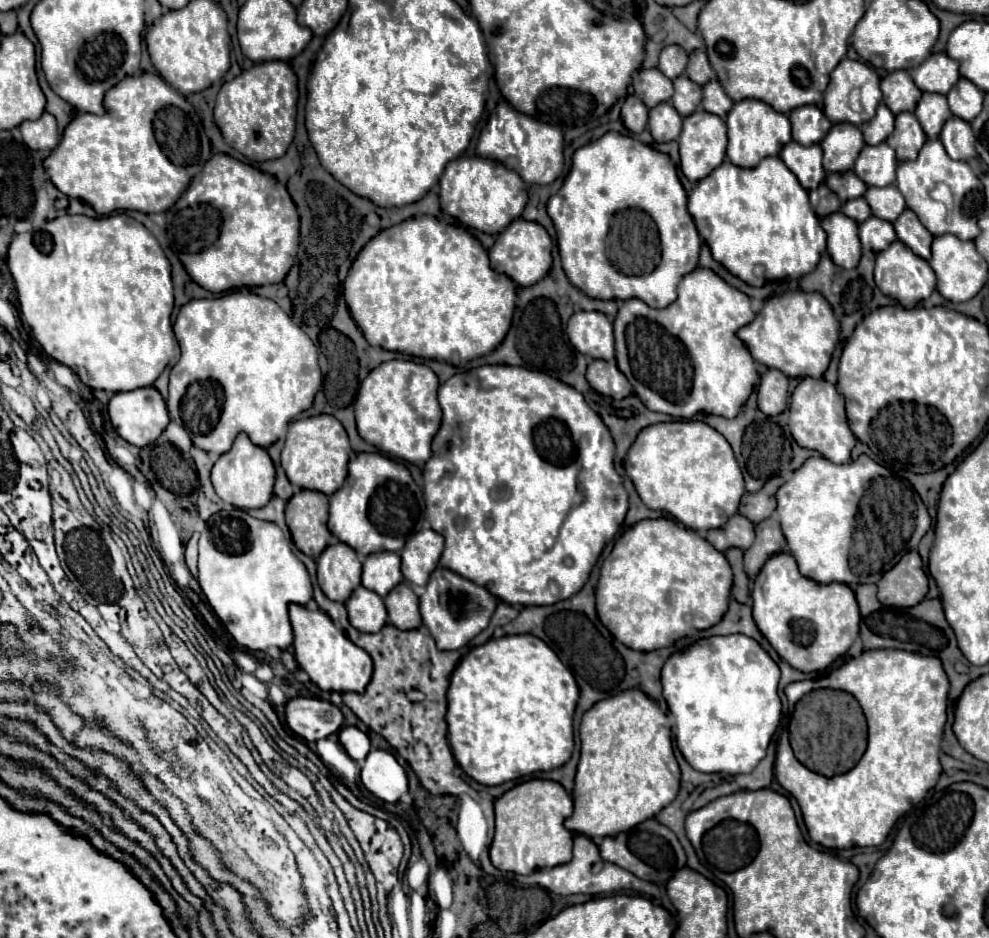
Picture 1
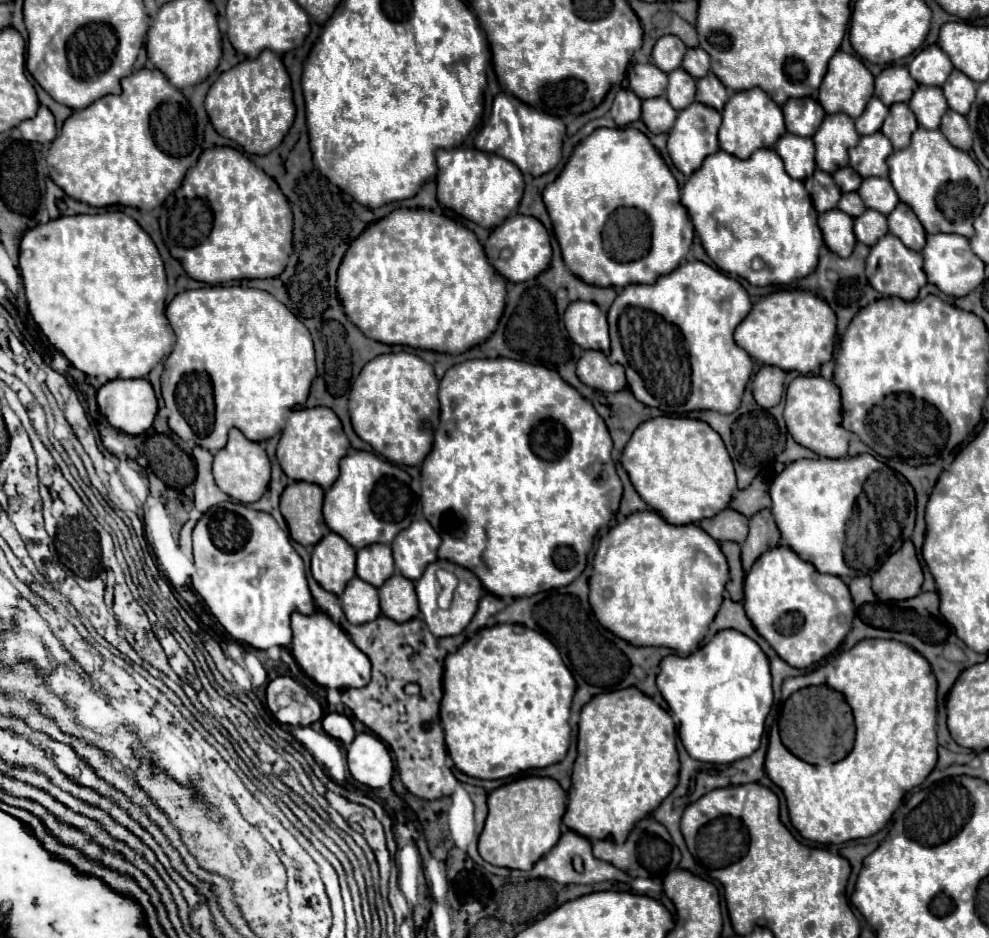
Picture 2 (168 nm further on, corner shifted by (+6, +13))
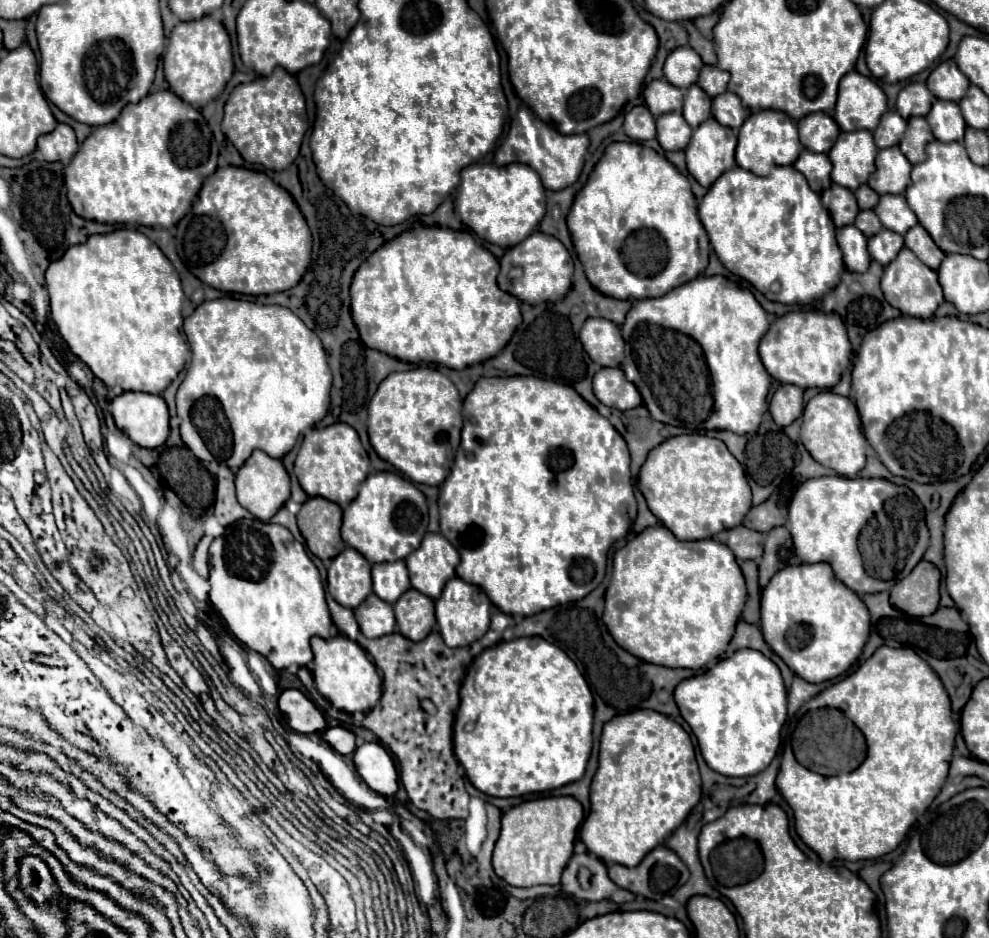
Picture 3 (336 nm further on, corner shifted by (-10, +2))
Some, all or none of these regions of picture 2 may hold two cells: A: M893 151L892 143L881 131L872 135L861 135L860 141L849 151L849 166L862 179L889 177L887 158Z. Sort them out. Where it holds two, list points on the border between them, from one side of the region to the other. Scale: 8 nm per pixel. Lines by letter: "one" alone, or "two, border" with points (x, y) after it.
A: one

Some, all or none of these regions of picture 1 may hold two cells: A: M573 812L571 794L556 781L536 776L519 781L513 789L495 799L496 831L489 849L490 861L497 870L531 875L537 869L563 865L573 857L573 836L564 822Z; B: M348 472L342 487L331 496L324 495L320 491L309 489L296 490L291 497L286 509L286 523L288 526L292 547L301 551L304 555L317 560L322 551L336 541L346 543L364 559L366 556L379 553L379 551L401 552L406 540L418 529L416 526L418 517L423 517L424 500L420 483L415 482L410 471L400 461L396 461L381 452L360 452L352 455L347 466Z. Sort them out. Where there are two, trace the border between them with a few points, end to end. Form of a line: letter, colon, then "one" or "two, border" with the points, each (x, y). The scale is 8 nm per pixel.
A: one
B: two, border (329, 496), (328, 517), (325, 525), (336, 540)

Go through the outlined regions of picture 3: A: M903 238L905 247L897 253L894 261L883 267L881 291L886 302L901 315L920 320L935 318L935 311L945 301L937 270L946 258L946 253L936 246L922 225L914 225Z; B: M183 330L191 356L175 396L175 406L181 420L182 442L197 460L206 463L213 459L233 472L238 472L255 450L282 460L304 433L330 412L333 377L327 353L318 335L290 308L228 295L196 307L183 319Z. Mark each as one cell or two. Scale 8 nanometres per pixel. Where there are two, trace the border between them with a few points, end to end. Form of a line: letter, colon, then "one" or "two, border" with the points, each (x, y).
A: two, border (905, 246), (927, 266), (936, 270)
B: one

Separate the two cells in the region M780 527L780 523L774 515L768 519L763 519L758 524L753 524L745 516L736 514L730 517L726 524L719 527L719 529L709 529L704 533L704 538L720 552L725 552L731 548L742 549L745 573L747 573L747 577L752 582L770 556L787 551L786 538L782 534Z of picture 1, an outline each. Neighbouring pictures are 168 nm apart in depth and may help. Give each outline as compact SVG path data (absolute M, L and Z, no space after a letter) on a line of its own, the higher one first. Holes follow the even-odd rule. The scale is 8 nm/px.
M736 514L719 529L709 529L704 533L704 538L720 552L731 548L745 550L755 541L755 524L745 516Z
M774 515L755 524L755 541L750 548L743 550L743 565L751 582L770 556L787 551L786 538L780 527Z

